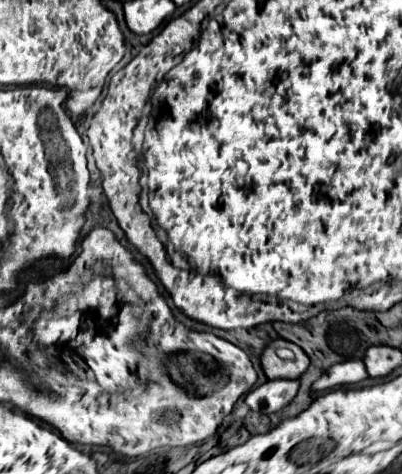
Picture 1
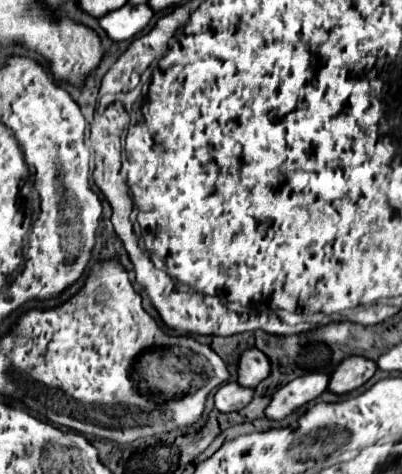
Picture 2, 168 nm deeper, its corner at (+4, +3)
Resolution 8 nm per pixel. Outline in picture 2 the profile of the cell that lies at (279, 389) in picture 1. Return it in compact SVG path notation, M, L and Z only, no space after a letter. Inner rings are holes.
M237 380L221 386L215 394L215 408L221 412L237 412L255 398L255 388L243 388Z

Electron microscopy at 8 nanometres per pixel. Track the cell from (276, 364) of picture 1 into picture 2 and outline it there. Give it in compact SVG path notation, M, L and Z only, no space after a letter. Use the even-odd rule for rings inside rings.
M251 348L243 352L239 360L239 384L241 386L257 386L271 374L271 362L267 360L265 352L259 348Z

